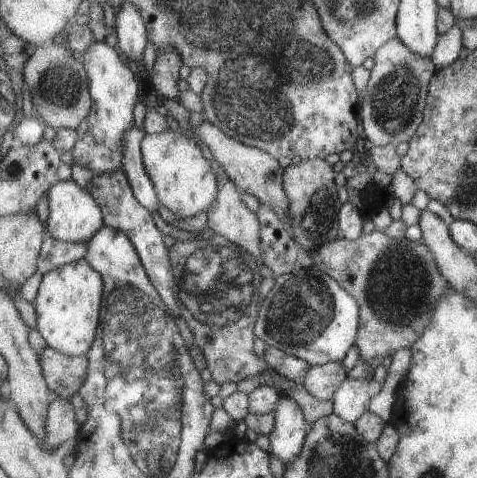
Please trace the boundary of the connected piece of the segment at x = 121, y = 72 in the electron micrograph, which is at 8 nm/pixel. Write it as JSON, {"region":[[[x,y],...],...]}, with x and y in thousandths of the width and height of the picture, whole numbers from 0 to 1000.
{"region":[[[218,82],[197,86],[172,117],[187,151],[195,220],[189,238],[161,268],[166,287],[149,318],[151,345],[172,345],[203,362],[237,362],[258,351],[262,280],[279,270],[281,222],[298,178],[252,105]]]}

